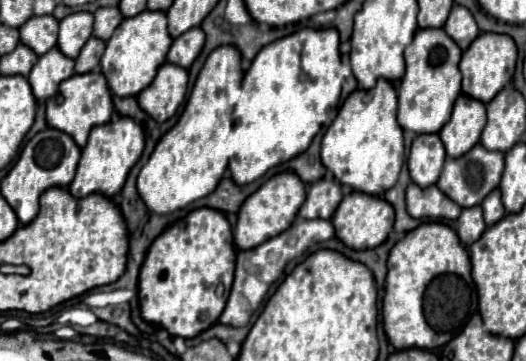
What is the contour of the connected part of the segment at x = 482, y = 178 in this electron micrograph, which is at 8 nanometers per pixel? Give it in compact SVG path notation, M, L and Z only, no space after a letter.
M478 143L468 153L464 153L462 157L456 157L456 159L446 157L446 165L444 165L436 185L438 185L438 189L442 189L442 193L446 193L460 207L472 207L472 205L480 205L482 199L492 189L498 187L500 177L502 177L502 169L504 169L504 153L488 151Z

